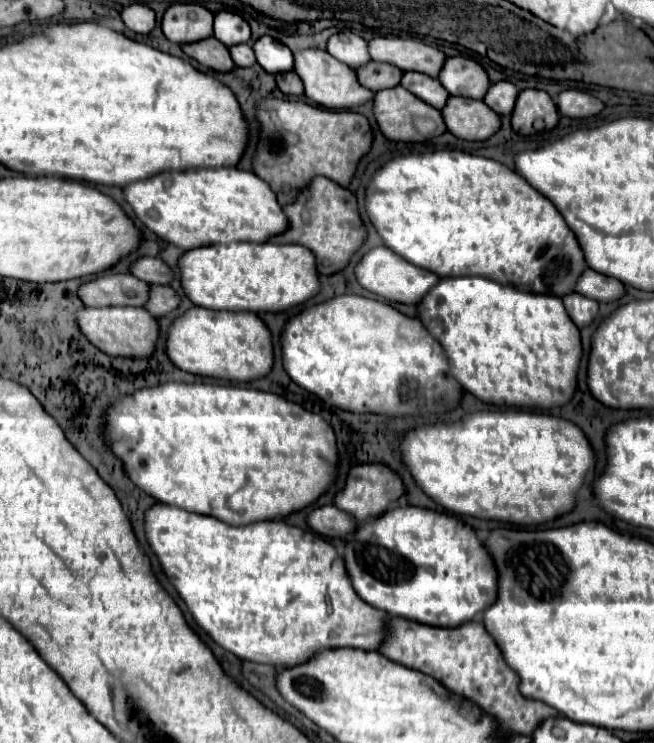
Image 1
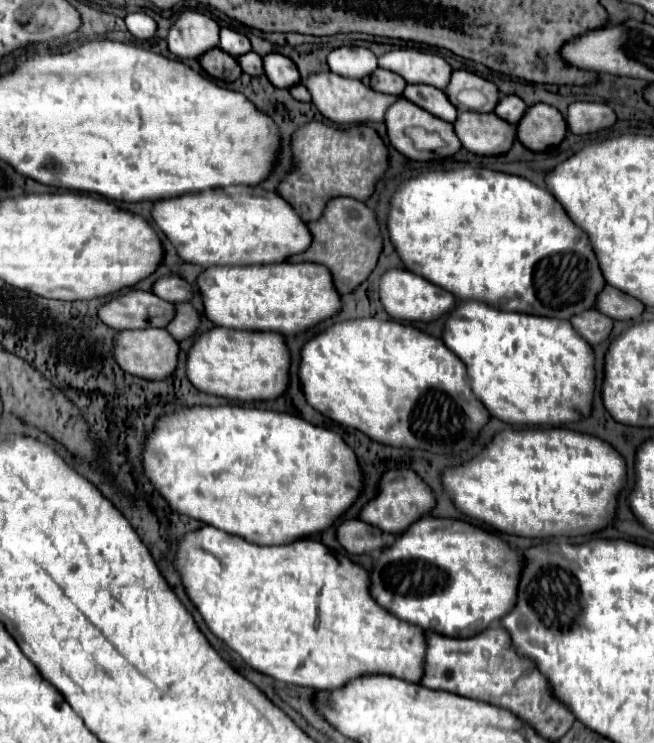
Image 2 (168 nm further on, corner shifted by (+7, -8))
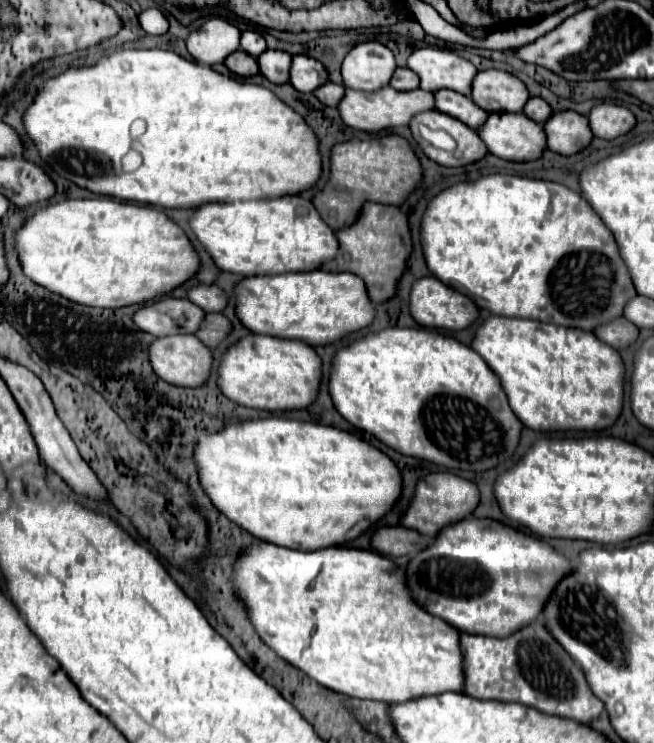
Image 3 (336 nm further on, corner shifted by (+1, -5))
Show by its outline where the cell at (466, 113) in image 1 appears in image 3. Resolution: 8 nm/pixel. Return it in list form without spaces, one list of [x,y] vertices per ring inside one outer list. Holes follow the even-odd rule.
[[[490,113],[476,129],[486,149],[508,161],[532,161],[546,149],[546,135],[524,113]]]

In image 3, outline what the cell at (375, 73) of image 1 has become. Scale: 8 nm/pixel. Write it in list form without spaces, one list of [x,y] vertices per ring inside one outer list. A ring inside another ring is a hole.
[[[398,67],[390,79],[390,87],[398,91],[410,91],[418,87],[418,75],[406,67]]]

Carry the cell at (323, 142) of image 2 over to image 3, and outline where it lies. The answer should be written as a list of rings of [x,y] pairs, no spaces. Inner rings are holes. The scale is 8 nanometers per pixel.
[[[398,135],[374,137],[368,141],[350,139],[336,143],[330,155],[330,179],[312,199],[320,217],[336,231],[356,221],[364,201],[400,205],[422,179],[420,163],[408,141]]]

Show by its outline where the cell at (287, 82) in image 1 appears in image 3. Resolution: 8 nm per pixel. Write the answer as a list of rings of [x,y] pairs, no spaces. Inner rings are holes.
[[[324,83],[320,85],[316,91],[314,91],[314,97],[324,103],[324,105],[330,105],[330,107],[336,107],[338,105],[338,97],[342,95],[342,85],[336,85],[336,83]]]

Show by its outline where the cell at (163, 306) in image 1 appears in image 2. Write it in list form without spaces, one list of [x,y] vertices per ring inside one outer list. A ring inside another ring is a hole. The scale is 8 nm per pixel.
[[[176,304],[176,316],[166,330],[180,342],[184,338],[190,338],[200,326],[200,322],[202,322],[202,316],[192,304]]]

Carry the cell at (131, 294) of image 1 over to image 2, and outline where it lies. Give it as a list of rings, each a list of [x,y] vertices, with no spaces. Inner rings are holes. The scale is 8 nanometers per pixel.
[[[130,290],[104,304],[98,312],[104,324],[116,330],[140,330],[140,328],[166,328],[174,320],[174,304],[158,298],[152,292]]]

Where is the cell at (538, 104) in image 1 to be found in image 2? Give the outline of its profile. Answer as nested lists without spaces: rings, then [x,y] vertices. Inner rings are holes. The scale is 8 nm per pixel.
[[[548,104],[530,106],[518,124],[518,140],[534,152],[544,152],[550,146],[558,146],[566,132],[568,124],[564,116]]]

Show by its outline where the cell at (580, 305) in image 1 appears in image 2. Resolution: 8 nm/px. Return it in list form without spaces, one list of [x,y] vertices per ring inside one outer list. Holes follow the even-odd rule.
[[[594,308],[588,310],[588,312],[582,312],[582,314],[578,314],[578,316],[574,316],[570,322],[572,322],[574,330],[576,330],[586,342],[590,342],[592,346],[604,342],[604,340],[610,336],[612,326],[614,326],[614,320],[612,320],[612,318],[608,318],[606,314],[594,310]]]

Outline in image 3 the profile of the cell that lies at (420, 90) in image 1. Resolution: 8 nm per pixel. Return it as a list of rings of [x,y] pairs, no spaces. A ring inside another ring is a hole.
[[[438,89],[438,91],[434,91],[434,99],[436,99],[438,111],[460,119],[462,123],[466,123],[472,129],[474,129],[474,125],[478,125],[478,121],[482,121],[482,117],[486,117],[486,111],[478,109],[478,105],[474,105],[470,101],[470,97],[460,95],[456,91]]]

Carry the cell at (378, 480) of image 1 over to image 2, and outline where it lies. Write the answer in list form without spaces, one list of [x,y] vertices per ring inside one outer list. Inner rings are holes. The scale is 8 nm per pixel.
[[[408,468],[390,470],[384,474],[378,498],[374,498],[364,506],[360,520],[378,526],[382,532],[400,534],[404,532],[404,528],[410,528],[416,520],[420,520],[424,514],[430,514],[434,506],[436,506],[436,496],[432,488],[414,470],[408,470]]]

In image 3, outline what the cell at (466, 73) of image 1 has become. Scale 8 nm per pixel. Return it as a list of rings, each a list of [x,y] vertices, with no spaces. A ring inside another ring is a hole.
[[[488,69],[488,71],[476,73],[472,81],[470,97],[484,111],[488,111],[486,99],[492,97],[498,101],[500,111],[514,113],[514,111],[522,111],[522,105],[528,101],[530,95],[528,95],[528,89],[522,85],[522,81],[512,73]]]

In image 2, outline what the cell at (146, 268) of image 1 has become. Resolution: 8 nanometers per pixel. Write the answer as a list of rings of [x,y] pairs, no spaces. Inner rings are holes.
[[[168,276],[168,278],[160,278],[154,284],[154,294],[172,304],[180,304],[180,302],[192,300],[194,288],[192,288],[192,284],[188,284],[186,280],[178,278],[178,276]]]

